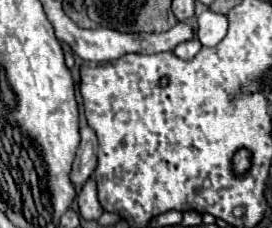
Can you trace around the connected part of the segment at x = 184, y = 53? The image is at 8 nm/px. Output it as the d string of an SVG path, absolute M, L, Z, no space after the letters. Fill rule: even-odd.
M191 39L191 41L179 43L179 47L175 47L175 51L173 51L173 53L175 53L179 59L189 61L189 59L193 59L193 57L199 53L199 49L201 49L201 43L199 43L199 41L195 41L195 39Z

